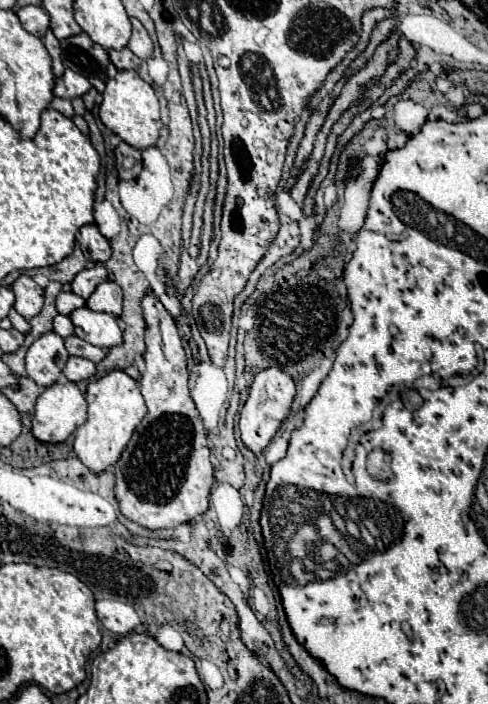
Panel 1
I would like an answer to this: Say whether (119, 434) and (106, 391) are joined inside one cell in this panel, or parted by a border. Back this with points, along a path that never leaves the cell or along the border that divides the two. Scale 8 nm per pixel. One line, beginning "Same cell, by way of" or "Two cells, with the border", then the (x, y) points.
Same cell, by way of (112, 412)

